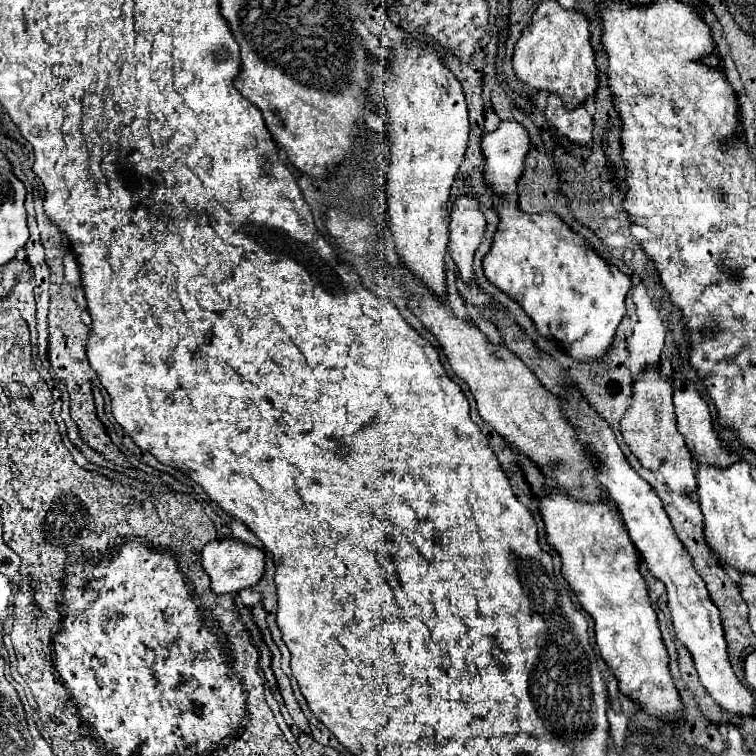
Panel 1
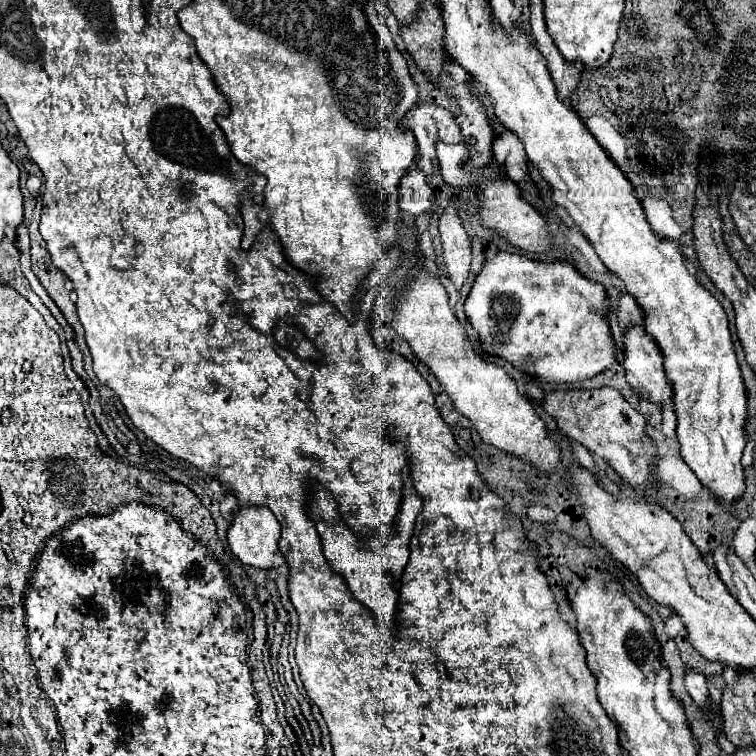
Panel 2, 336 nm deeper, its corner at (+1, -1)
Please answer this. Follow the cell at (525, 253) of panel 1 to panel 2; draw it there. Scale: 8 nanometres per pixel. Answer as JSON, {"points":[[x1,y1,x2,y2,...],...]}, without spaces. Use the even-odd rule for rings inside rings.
{"points":[[499,251,475,277,473,289,465,301,465,313,471,325,477,329,483,349,489,355,499,355,521,367,527,375,539,377,543,381,577,383,603,373,617,361,617,347,607,321,607,303,607,289,601,283,589,281,585,275,581,275,569,259,543,263,525,255]]}

